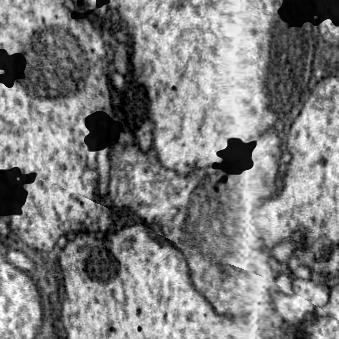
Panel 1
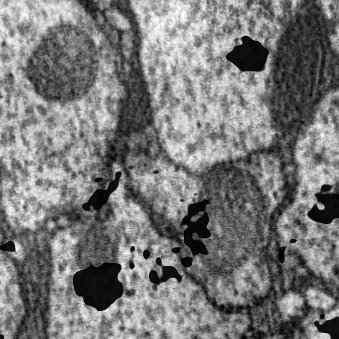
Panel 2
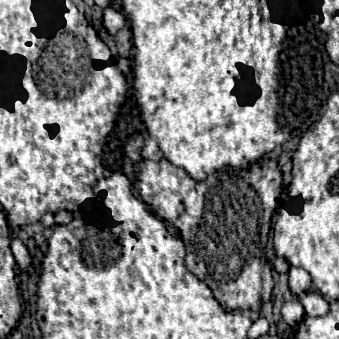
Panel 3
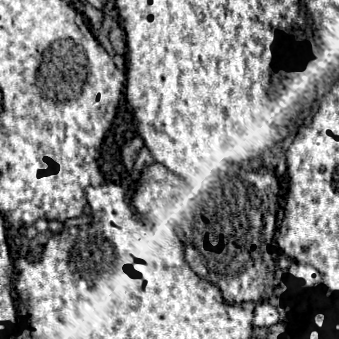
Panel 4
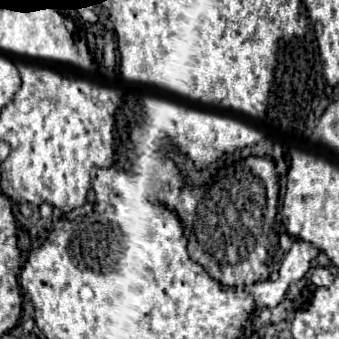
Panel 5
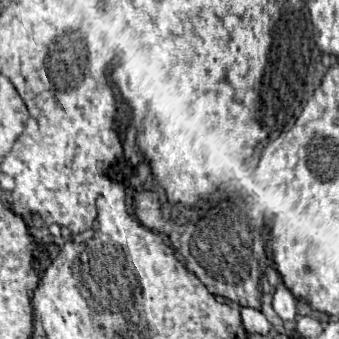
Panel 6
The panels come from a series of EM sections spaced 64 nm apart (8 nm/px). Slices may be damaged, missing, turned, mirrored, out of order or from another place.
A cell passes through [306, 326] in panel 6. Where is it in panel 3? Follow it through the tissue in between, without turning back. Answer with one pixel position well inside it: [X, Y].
[316, 306]

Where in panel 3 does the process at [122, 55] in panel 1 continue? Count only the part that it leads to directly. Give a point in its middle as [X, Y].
[123, 38]

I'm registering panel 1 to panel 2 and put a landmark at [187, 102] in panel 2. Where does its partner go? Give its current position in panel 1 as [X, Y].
[181, 106]

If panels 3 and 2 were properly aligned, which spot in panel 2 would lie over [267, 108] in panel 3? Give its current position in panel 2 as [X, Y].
[262, 108]

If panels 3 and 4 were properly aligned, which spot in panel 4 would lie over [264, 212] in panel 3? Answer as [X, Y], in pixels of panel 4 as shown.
[270, 208]

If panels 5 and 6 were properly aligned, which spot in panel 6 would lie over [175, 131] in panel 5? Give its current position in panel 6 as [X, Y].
[166, 153]

